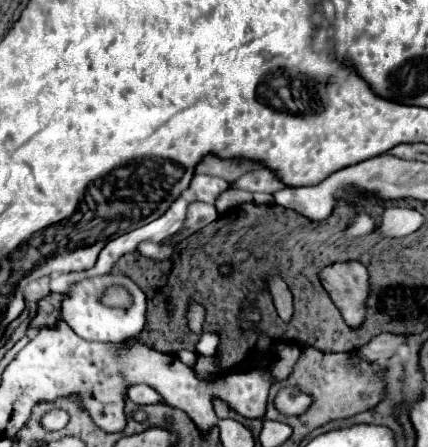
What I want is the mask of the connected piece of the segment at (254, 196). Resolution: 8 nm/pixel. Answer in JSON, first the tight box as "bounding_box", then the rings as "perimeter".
{"bounding_box":[215,188,274,216],"perimeter":[[[229,188],[227,192],[223,192],[223,196],[219,196],[219,200],[215,200],[215,208],[219,212],[219,216],[223,214],[223,210],[231,210],[239,205],[247,202],[257,204],[273,204],[274,199],[271,194],[250,193],[240,189]]]}

